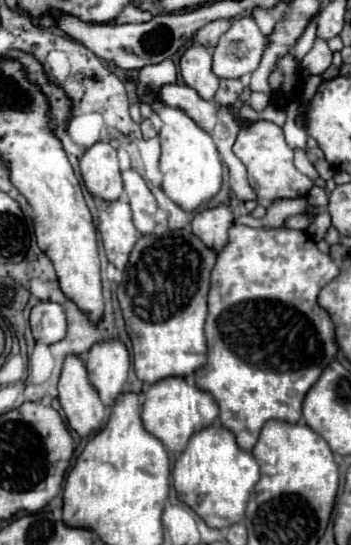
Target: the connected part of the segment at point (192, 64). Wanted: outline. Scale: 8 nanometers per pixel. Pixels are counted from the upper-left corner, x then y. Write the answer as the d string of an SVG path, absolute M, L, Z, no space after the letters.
M193 44L181 56L181 76L187 86L195 88L205 100L211 100L219 88L219 78L213 74L213 56L211 50Z

